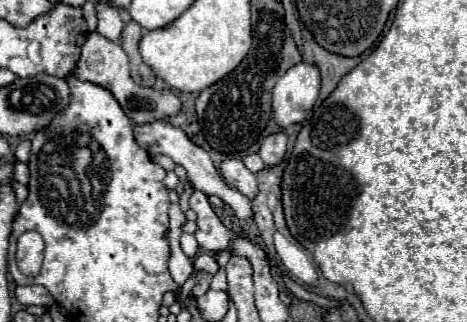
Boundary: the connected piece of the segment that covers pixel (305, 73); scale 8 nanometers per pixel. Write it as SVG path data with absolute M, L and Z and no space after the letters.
M306 60L294 64L272 90L274 120L280 128L302 122L312 110L320 92L320 70Z

